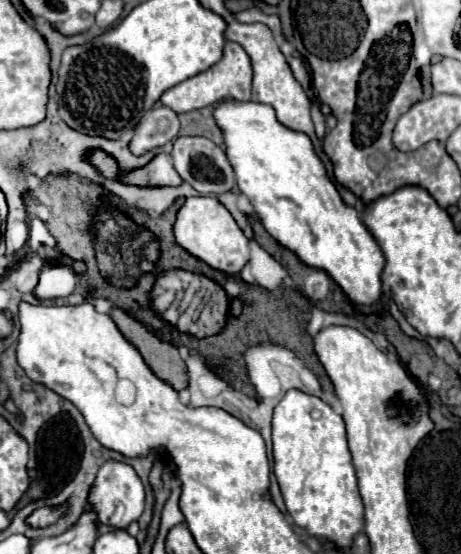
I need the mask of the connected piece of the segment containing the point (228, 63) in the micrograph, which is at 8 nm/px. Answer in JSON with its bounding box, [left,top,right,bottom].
[160,41,252,113]

